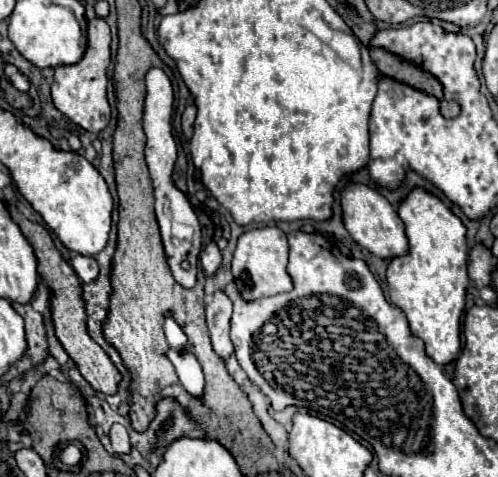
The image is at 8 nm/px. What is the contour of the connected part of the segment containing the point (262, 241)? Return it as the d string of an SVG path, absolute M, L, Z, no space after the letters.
M265 226L241 234L233 254L233 276L243 300L251 302L257 298L289 292L293 288L293 280L287 274L287 256L287 236L277 226Z

